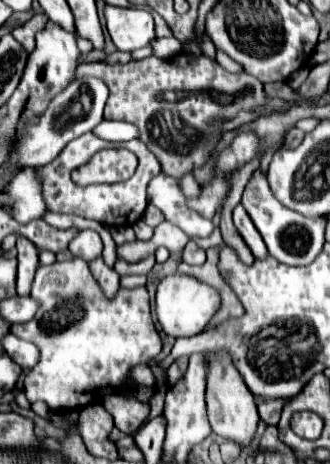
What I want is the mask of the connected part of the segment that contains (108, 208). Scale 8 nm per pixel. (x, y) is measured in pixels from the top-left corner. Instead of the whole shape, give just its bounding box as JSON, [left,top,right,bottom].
[36,132,160,226]

